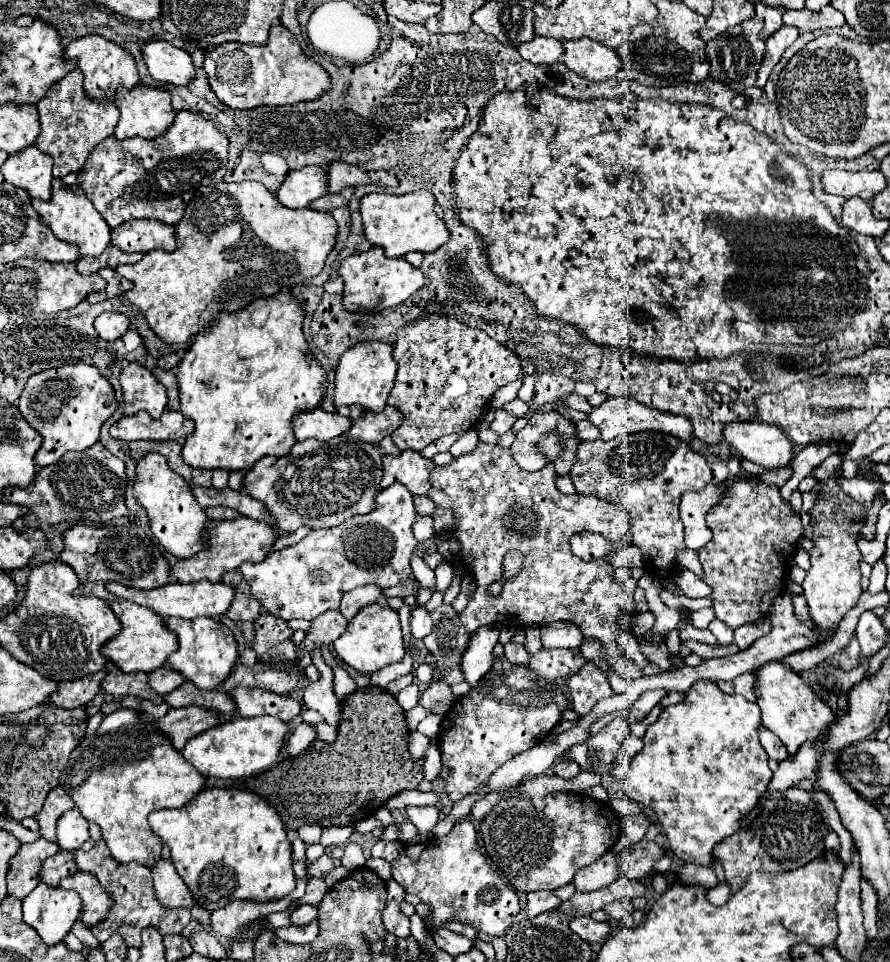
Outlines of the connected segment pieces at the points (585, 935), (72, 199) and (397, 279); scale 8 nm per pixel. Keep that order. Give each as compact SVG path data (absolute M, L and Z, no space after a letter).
M590 916L572 918L572 920L570 920L570 930L572 930L574 934L578 934L582 940L590 942L590 944L594 944L594 942L602 944L602 942L610 936L610 932L612 932L610 924L596 922L596 920L592 920Z
M52 180L52 200L32 200L32 206L58 240L76 244L80 248L80 258L100 256L104 248L110 244L110 226L94 208L94 204L86 198L86 194L80 190L80 186L66 186L62 180Z
M372 246L366 252L348 256L340 264L338 274L344 280L342 302L350 312L378 312L382 308L398 306L426 284L426 278L420 268L414 268L404 258L386 258L384 248L380 246Z

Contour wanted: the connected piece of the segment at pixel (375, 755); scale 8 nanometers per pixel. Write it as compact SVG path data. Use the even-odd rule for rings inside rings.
M366 686L348 694L342 700L342 720L338 726L336 742L328 744L328 742L316 740L302 754L294 758L286 758L274 764L270 770L254 776L254 784L240 782L240 786L248 788L250 792L270 802L288 830L298 830L304 824L318 824L322 828L350 826L362 818L372 816L394 794L416 788L416 784L422 782L424 778L422 764L424 764L424 758L414 760L412 754L408 752L408 726L406 726L402 706L386 690L378 686Z

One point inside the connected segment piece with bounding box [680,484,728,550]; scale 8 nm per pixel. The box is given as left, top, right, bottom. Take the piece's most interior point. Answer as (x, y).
(693, 509)

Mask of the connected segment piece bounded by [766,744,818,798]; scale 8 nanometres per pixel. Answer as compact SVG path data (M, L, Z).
M806 744L806 748L800 748L794 756L780 762L766 788L766 796L778 798L782 792L788 792L790 788L798 786L800 780L812 778L814 768L818 768L818 752L814 752L814 748Z

